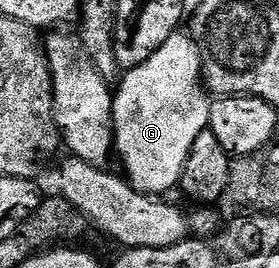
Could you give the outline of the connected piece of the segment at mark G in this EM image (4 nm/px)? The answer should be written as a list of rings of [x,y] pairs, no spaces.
[[[178,30],[173,33],[173,39],[168,40],[165,47],[160,48],[149,59],[147,64],[140,64],[133,69],[126,71],[125,76],[125,88],[116,89],[115,92],[115,148],[118,153],[125,152],[125,172],[126,177],[131,178],[131,183],[138,192],[144,192],[146,194],[165,194],[169,187],[180,185],[181,175],[185,169],[185,163],[189,157],[189,151],[191,146],[195,142],[195,138],[199,134],[203,134],[207,130],[207,121],[209,118],[209,104],[205,96],[207,97],[207,89],[199,79],[199,57],[197,55],[197,47],[193,40],[186,35],[184,31]]]

